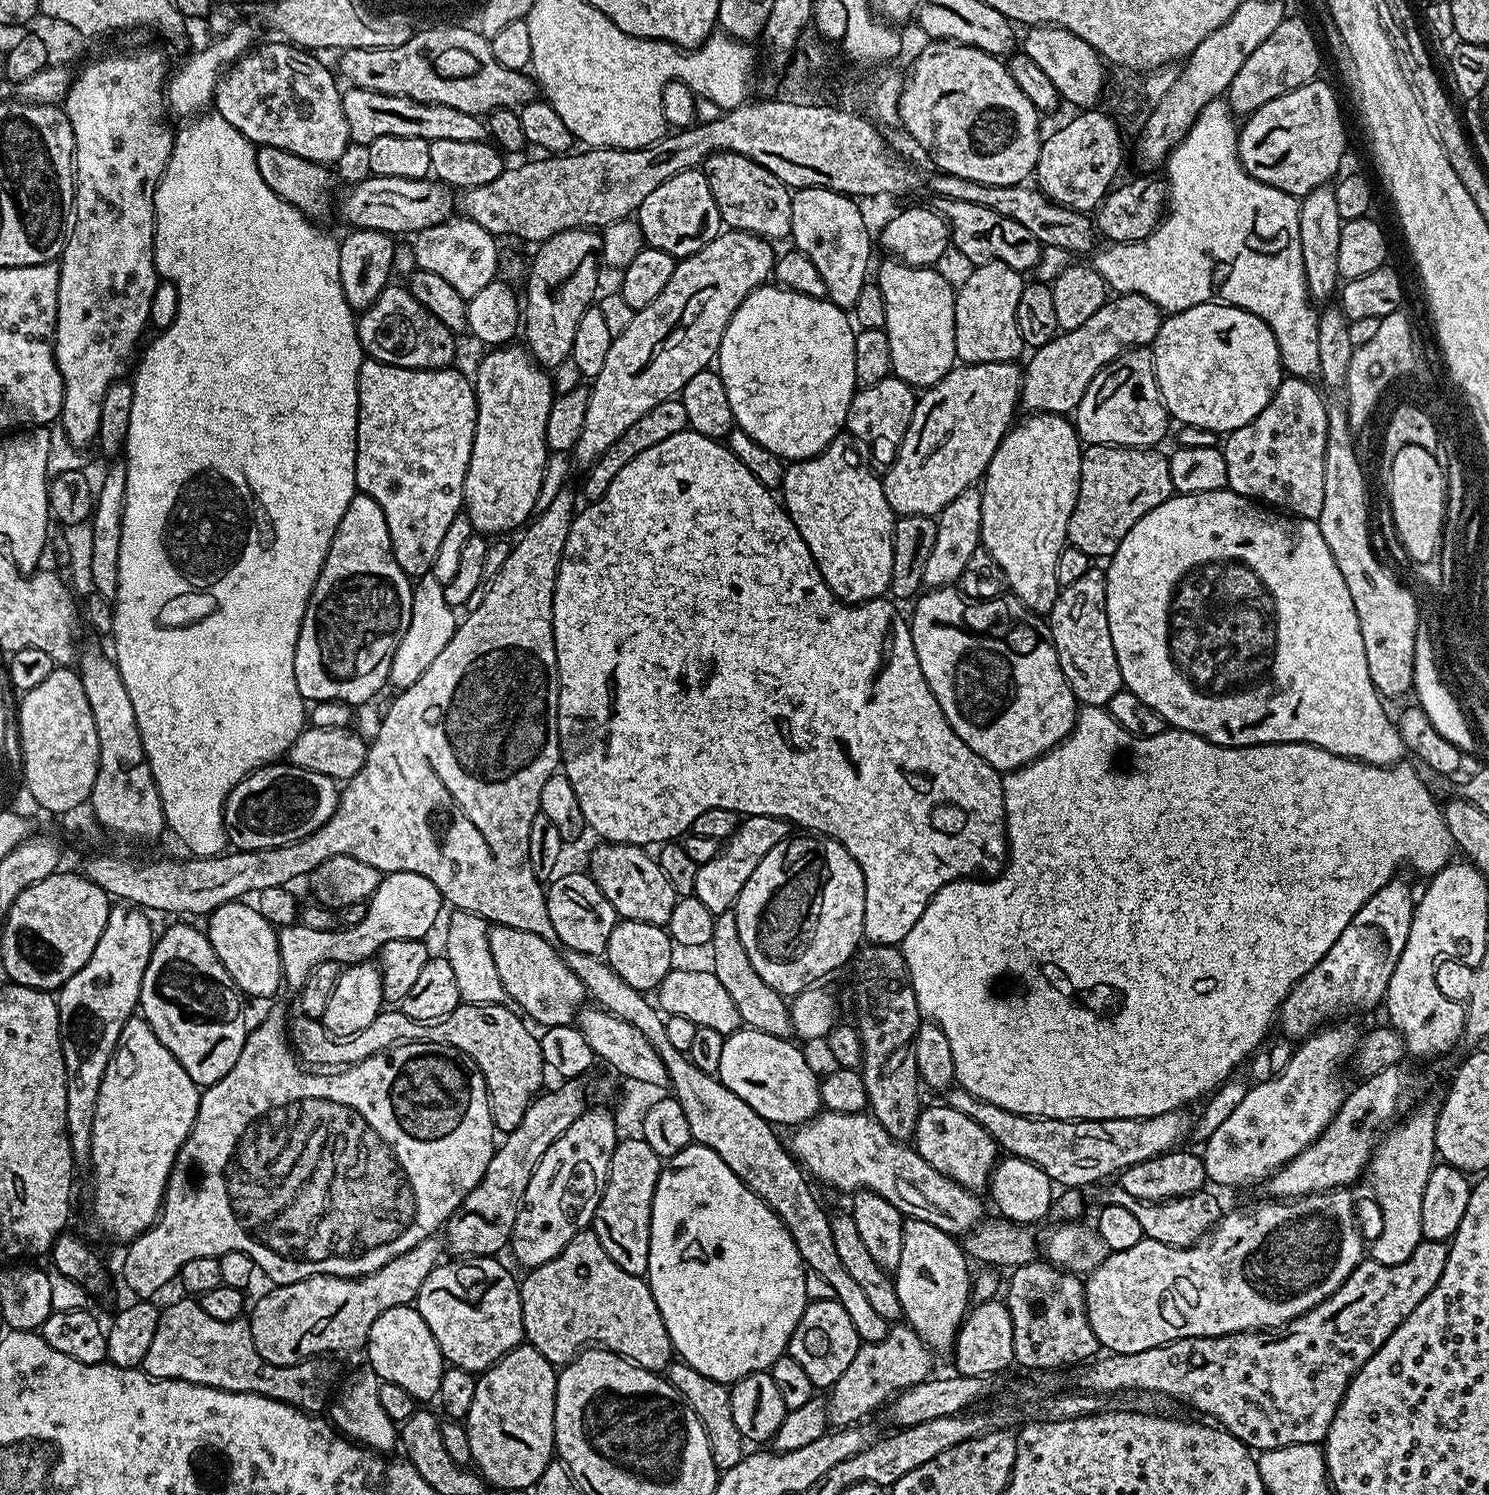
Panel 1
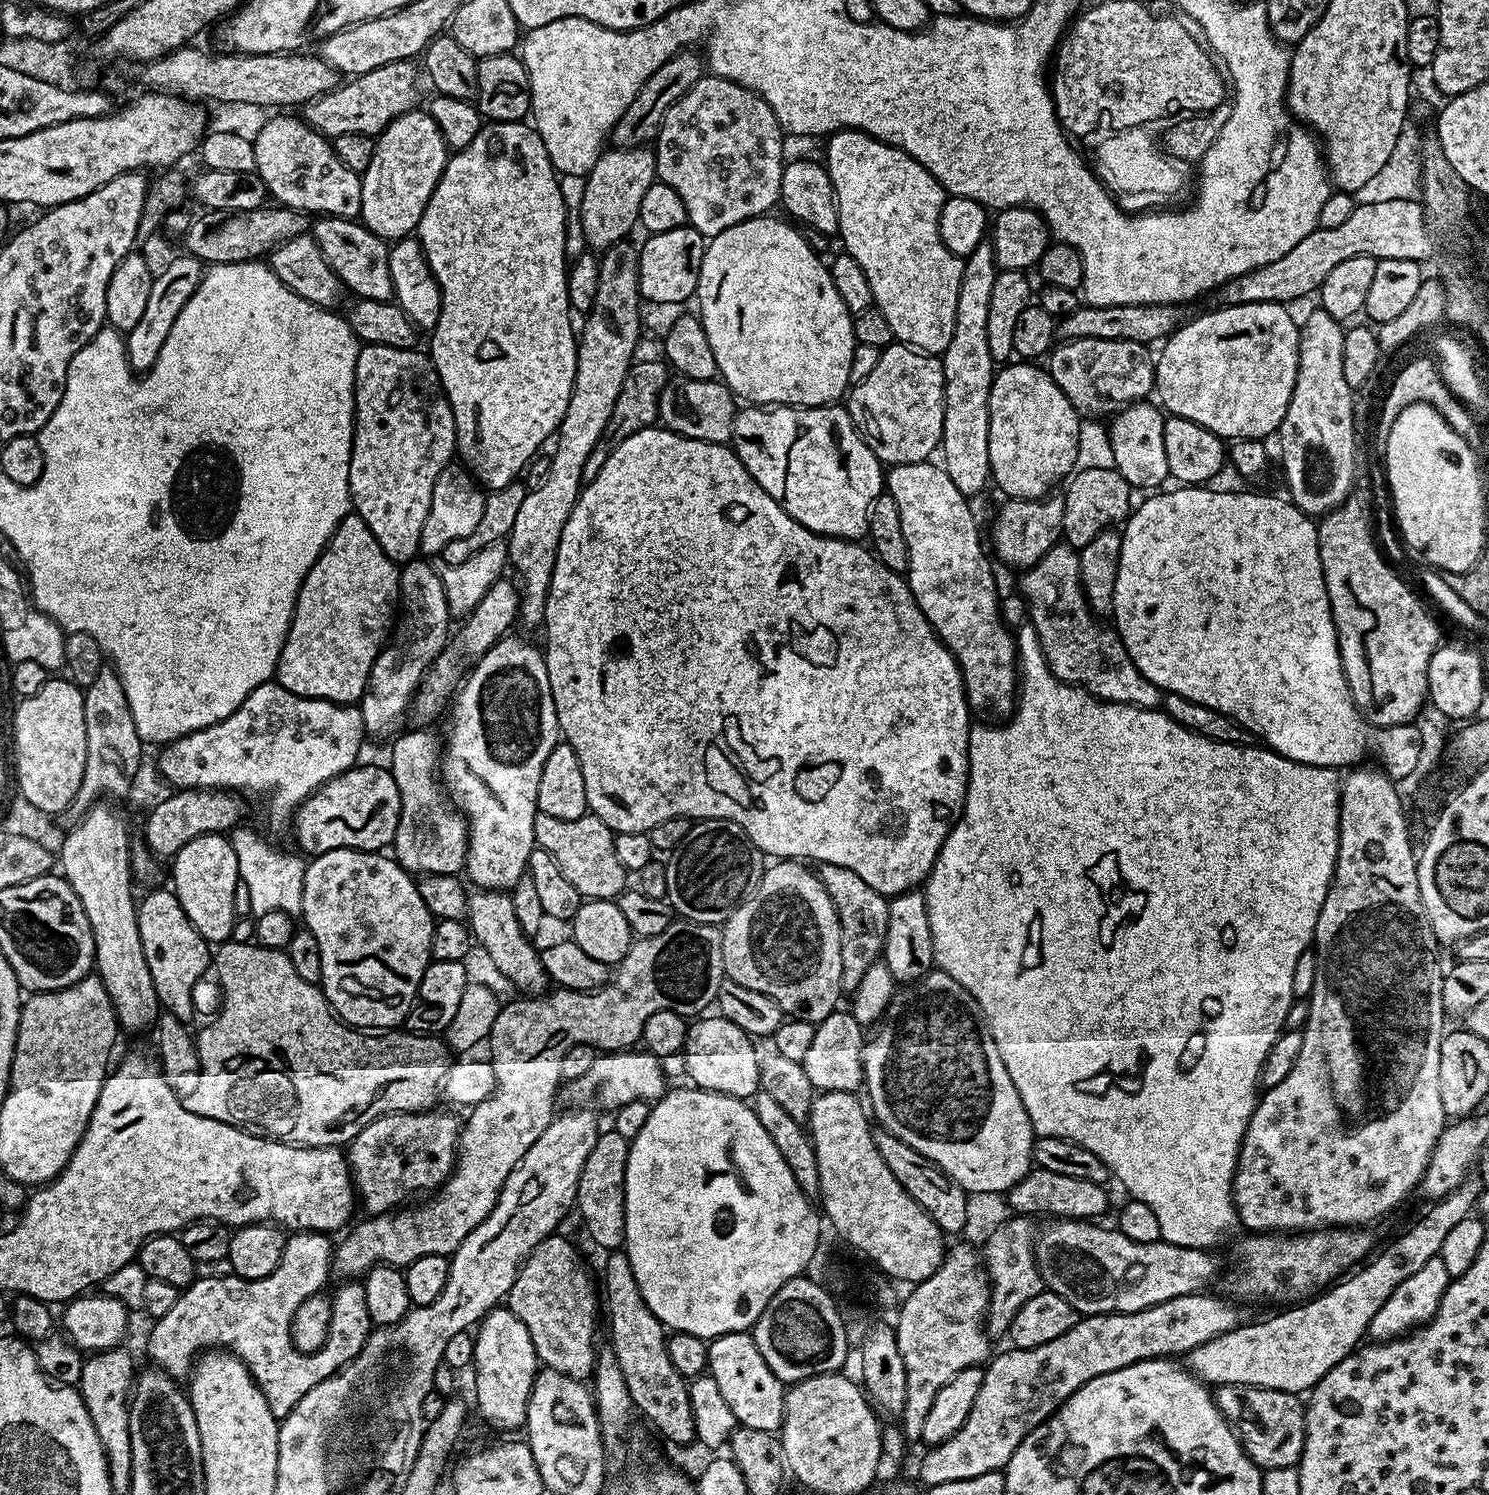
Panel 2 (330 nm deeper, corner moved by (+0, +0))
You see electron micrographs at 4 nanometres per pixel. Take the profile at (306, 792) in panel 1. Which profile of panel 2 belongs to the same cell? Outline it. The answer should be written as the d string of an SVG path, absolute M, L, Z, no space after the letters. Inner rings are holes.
M353 766L333 780L326 781L317 792L311 792L296 807L290 825L301 853L312 852L308 854L317 857L335 848L380 852L391 845L396 837L400 817L398 782L394 782L387 767L360 767Z

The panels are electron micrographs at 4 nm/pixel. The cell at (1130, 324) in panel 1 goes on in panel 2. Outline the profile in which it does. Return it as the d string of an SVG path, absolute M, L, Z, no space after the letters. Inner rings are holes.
M1419 199L1377 202L1373 205L1357 204L1354 214L1346 218L1346 222L1341 222L1339 226L1329 228L1316 227L1313 232L1306 234L1290 254L1282 254L1275 262L1270 262L1266 266L1254 269L1253 272L1242 272L1240 275L1228 280L1219 289L1225 305L1229 304L1261 304L1270 302L1271 304L1291 305L1291 300L1300 300L1303 296L1319 293L1322 282L1326 282L1326 274L1338 266L1338 262L1346 262L1346 258L1355 256L1372 256L1375 260L1389 260L1390 258L1402 258L1403 260L1414 260L1424 262L1432 255L1432 244L1430 242L1429 231L1427 230L1425 209Z

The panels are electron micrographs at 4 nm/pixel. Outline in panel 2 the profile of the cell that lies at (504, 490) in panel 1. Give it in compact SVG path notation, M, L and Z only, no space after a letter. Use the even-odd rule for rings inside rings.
M501 120L488 122L472 142L460 151L453 151L448 157L448 165L440 175L434 194L430 194L430 202L420 219L418 239L428 259L430 270L440 287L442 310L438 318L438 326L431 329L432 348L430 355L432 365L448 395L448 401L454 414L456 427L456 452L469 472L485 489L501 488L513 483L516 476L525 471L532 463L536 452L548 439L553 439L559 429L562 418L566 414L566 406L570 402L570 394L576 377L576 345L577 333L572 333L573 313L568 303L568 269L569 261L564 261L564 251L568 248L568 212L564 209L564 192L560 189L561 181L546 154L546 146L542 146L542 138L536 133L535 127L528 122Z

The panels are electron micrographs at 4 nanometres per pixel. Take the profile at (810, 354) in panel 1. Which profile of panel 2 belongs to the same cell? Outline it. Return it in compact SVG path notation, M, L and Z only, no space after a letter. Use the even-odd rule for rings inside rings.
M776 214L755 216L746 222L738 222L738 226L730 226L730 230L722 230L722 234L711 237L707 241L695 294L695 299L700 300L698 319L706 330L706 338L710 338L710 350L714 350L714 362L719 379L727 384L731 392L741 401L752 406L791 406L794 408L832 406L839 401L836 399L840 395L841 399L850 388L848 383L850 358L854 358L854 350L857 346L852 329L853 313L848 312L846 302L842 302L842 298L838 298L834 278L830 278L828 273L829 265L825 261L824 264L820 261L822 260L821 253L810 247L805 233L795 223L784 220L779 220Z

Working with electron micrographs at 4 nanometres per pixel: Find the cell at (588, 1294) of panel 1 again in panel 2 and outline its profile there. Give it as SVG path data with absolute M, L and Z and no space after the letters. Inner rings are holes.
M561 1234L547 1236L520 1265L520 1273L514 1286L508 1291L506 1306L530 1330L534 1342L537 1361L545 1368L558 1370L575 1380L587 1381L593 1375L598 1359L596 1348L596 1304L598 1308L598 1288L592 1285L586 1269L580 1265L576 1248Z

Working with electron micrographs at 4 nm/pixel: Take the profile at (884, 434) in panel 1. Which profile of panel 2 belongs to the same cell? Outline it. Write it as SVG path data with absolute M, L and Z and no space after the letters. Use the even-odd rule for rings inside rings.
M893 342L883 349L874 370L863 382L851 385L846 396L846 407L852 425L860 431L860 437L880 459L881 465L923 464L928 456L940 447L942 422L944 421L944 362L939 355L929 354Z

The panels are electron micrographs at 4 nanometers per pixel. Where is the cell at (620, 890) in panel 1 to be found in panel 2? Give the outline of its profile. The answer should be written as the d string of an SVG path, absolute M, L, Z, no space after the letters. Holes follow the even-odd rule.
M537 811L532 829L538 847L546 850L554 862L558 862L558 870L566 874L566 879L572 883L574 890L580 892L581 897L589 900L616 900L625 891L626 873L622 862L618 862L618 854L614 854L614 833L606 826L606 822L591 814L567 820Z

